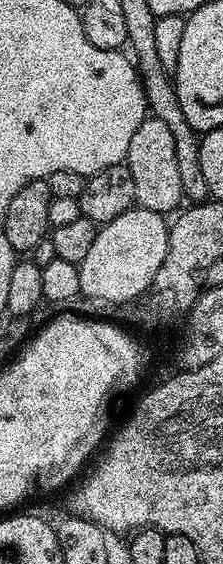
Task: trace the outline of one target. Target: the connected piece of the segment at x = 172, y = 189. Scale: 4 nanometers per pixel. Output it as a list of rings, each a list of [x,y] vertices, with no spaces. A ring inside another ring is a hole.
[[[151,116],[145,117],[142,124],[138,126],[138,131],[130,138],[130,148],[127,149],[124,162],[130,168],[136,203],[141,209],[172,214],[181,207],[184,189],[179,179],[174,136],[162,120]]]

